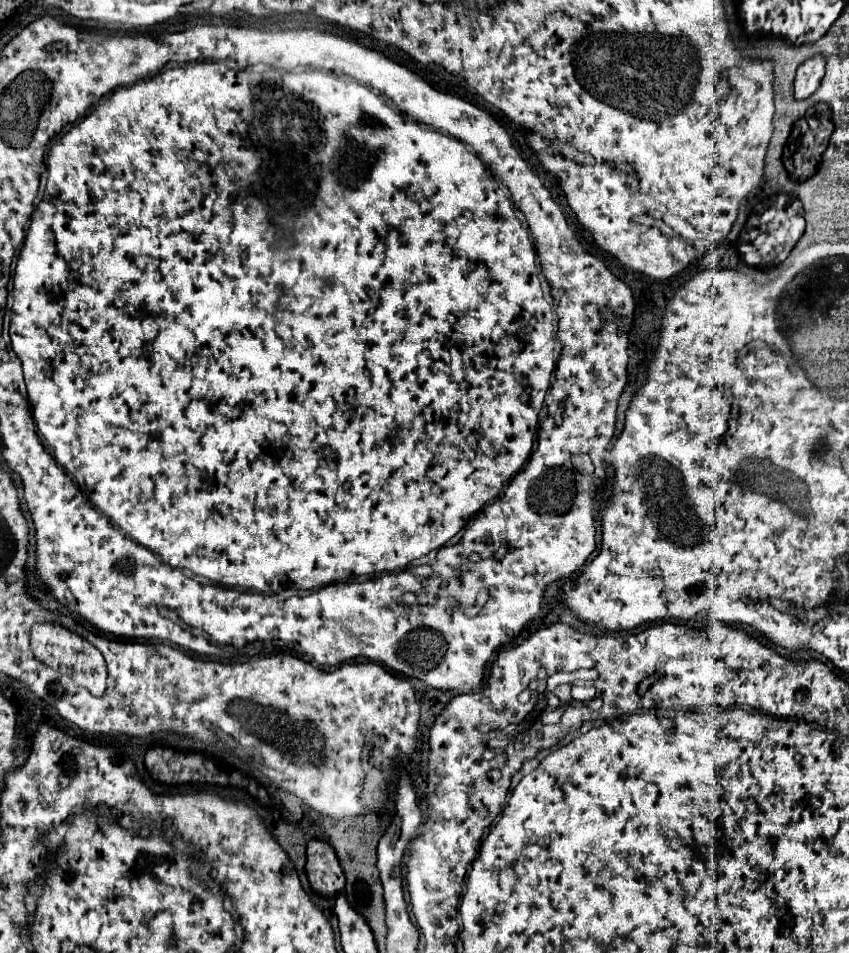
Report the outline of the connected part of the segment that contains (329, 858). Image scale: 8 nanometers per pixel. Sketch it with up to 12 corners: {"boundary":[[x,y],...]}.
{"boundary":[[308,842],[306,874],[312,890],[334,898],[344,872],[334,848]]}

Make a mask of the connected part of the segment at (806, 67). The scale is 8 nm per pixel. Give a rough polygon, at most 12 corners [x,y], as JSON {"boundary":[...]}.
{"boundary":[[822,54],[800,64],[794,80],[798,100],[820,86],[826,60]]}

